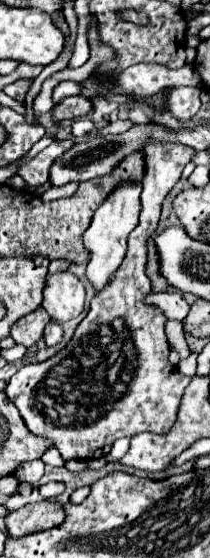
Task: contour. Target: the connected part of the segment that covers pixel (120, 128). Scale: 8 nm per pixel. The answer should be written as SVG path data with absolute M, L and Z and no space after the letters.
M126 119L126 121L114 121L114 123L108 123L106 127L102 127L100 129L100 135L108 135L108 133L124 133L128 127L132 125L132 121L130 119Z

